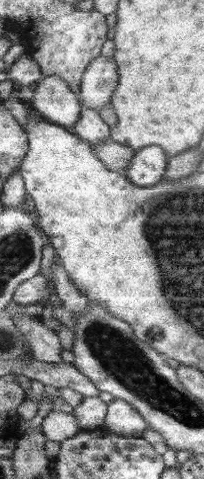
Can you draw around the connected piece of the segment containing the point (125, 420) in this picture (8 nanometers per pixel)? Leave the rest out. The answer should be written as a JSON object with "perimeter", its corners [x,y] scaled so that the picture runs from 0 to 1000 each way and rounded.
{"perimeter":[[[559,833],[534,841],[520,889],[569,906],[676,914],[701,912],[740,891],[652,843],[598,833]]]}

